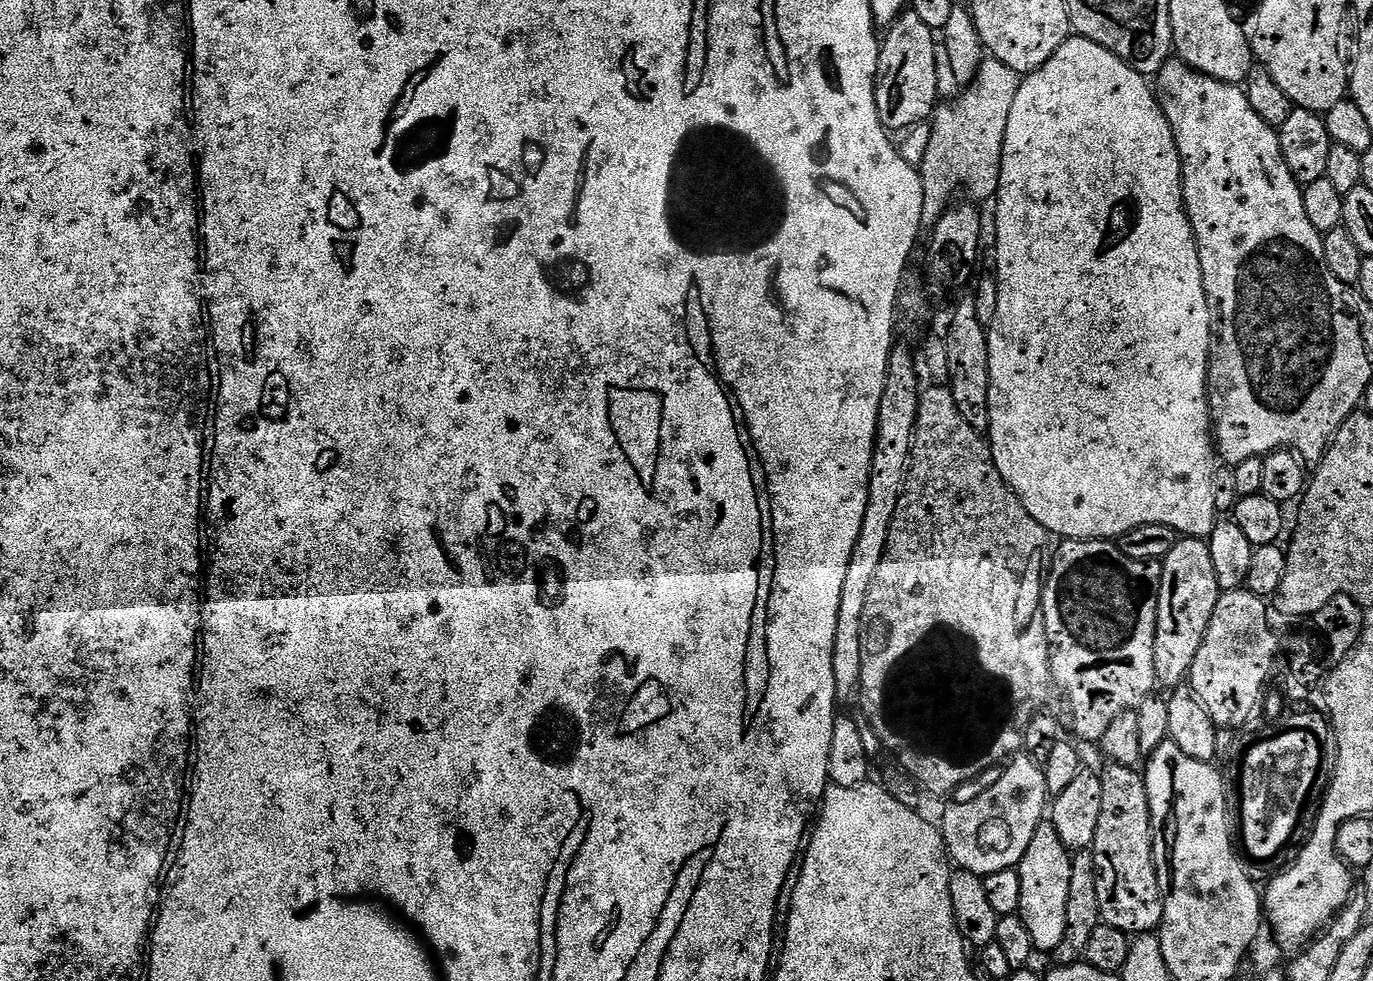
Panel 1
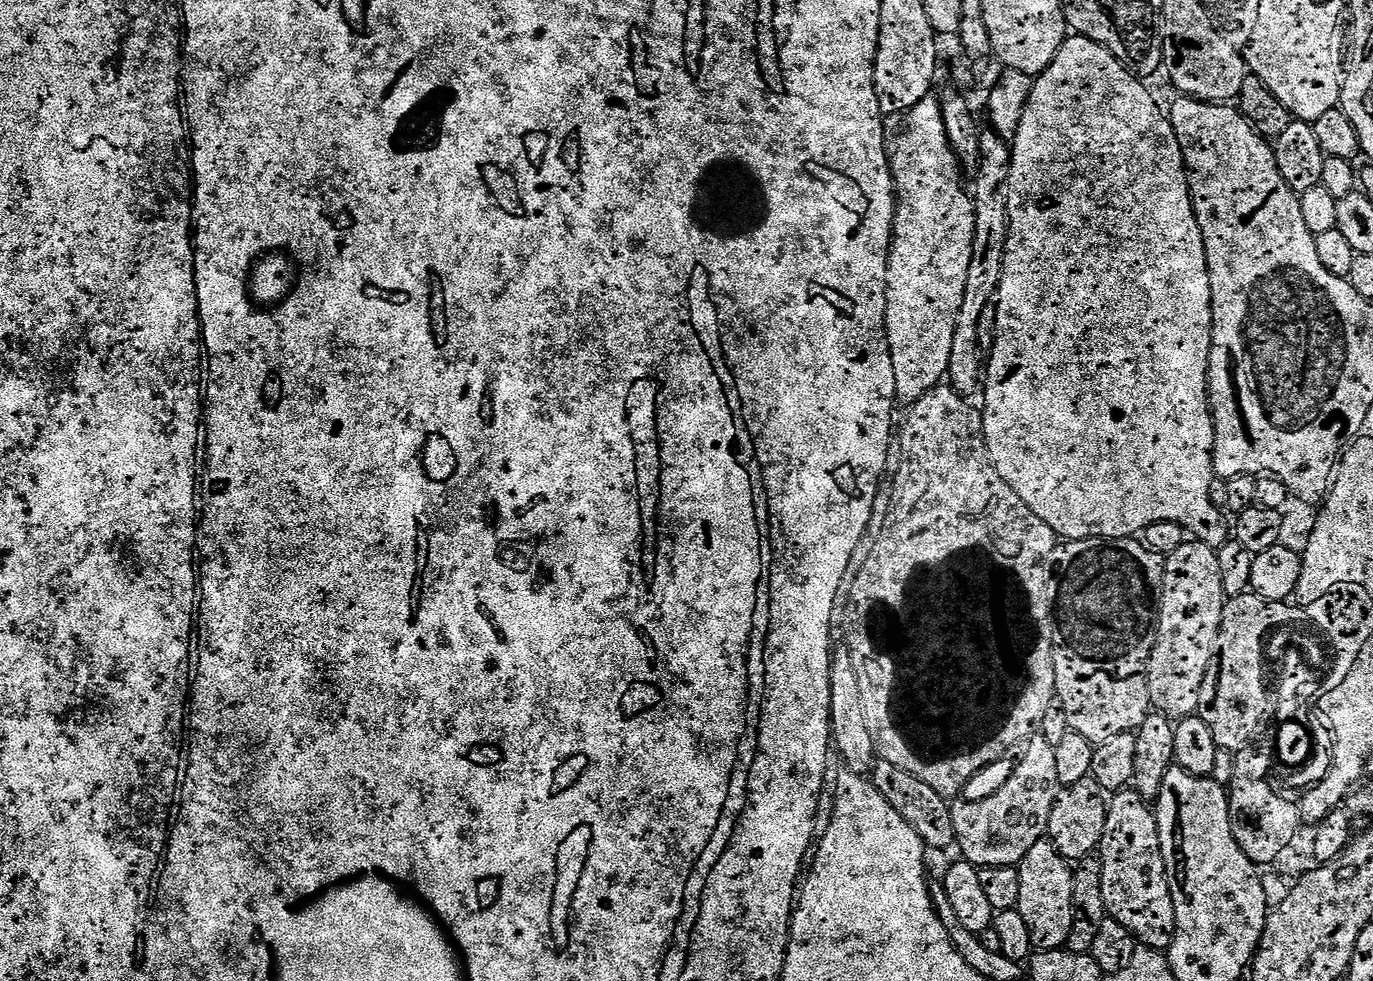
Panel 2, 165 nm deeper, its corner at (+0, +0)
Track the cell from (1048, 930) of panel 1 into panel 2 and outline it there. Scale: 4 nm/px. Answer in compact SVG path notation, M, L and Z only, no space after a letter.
M1045 838L1034 842L1030 850L1020 859L1018 865L1022 891L1018 894L1016 908L1022 914L1026 926L1030 930L1033 949L1049 952L1055 948L1063 949L1068 943L1068 935L1072 929L1072 874L1073 865L1064 859L1064 855L1052 845L1052 841Z

